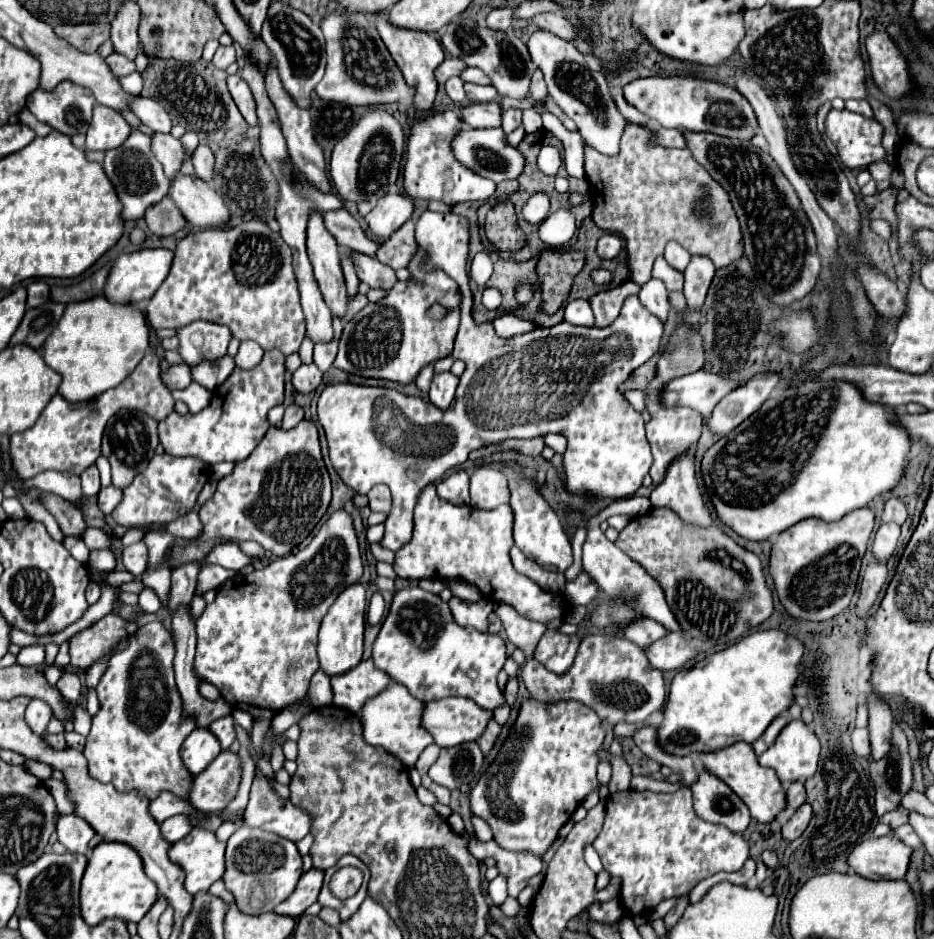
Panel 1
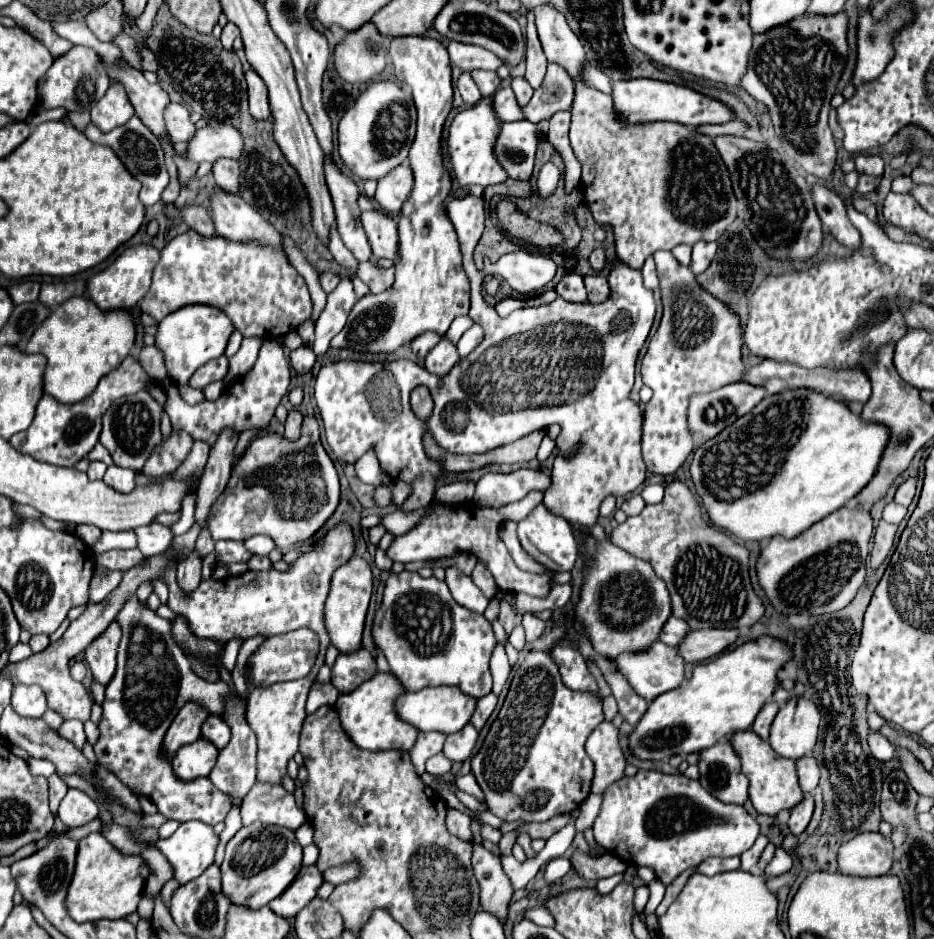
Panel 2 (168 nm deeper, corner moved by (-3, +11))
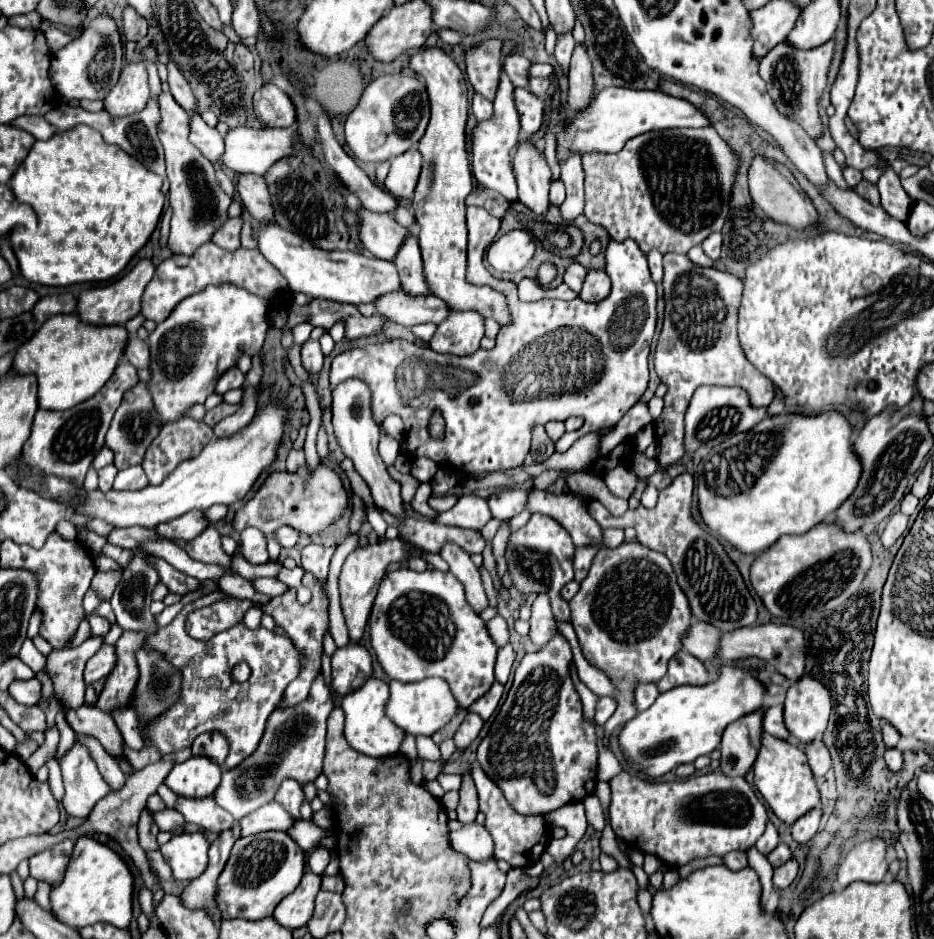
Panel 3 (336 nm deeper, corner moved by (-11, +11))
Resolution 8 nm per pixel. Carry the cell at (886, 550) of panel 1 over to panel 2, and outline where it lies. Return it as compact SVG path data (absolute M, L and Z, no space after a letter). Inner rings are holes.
M895 502L887 504L887 506L885 506L885 510L883 510L883 518L885 518L887 522L893 522L893 524L899 524L899 522L905 518L906 514L907 508L899 504L895 504Z

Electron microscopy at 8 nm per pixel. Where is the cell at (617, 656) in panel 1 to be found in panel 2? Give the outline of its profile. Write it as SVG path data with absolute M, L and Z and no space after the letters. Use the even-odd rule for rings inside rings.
M655 642L647 652L635 656L623 654L617 658L617 664L631 688L647 702L677 688L685 678L685 660L679 656L679 650L663 642Z

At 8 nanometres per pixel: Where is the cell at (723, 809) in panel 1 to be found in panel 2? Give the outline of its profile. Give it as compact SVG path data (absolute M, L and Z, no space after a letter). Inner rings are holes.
M729 738L719 740L719 744L699 752L699 756L699 782L707 792L733 804L743 804L749 798L749 780L741 772L741 760Z

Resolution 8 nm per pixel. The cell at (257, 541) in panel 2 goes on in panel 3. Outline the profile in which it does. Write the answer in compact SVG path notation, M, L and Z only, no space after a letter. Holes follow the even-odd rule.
M283 526L283 528L275 530L275 538L277 538L277 542L279 542L283 548L293 548L293 546L297 544L297 540L299 540L299 534L297 534L297 530Z

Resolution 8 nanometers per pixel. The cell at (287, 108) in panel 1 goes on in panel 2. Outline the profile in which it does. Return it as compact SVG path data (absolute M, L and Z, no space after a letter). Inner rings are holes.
M325 160L325 178L327 178L327 186L333 198L333 206L335 206L335 224L337 230L341 234L343 244L355 254L355 258L359 262L371 260L373 252L369 246L369 240L365 236L361 222L361 208L357 204L359 198L359 190L355 186L355 182L347 176L343 176L333 162Z

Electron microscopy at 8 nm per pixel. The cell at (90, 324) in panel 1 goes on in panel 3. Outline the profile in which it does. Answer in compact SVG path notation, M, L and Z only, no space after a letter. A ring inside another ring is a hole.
M59 314L51 316L27 344L21 344L15 352L11 372L33 372L39 382L39 408L45 410L69 410L87 398L95 396L117 368L129 334L123 324L83 324L79 316Z

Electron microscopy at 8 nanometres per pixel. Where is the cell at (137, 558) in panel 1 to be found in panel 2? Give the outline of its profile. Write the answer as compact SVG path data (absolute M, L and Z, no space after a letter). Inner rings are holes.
M149 524L147 528L137 528L135 530L137 538L139 538L139 550L145 554L145 556L155 556L155 554L163 554L171 542L173 542L173 532L169 526L163 526L163 524Z

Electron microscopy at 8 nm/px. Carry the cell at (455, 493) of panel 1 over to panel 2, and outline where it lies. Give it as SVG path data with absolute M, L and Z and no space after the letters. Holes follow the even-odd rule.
M451 482L451 484L439 484L435 490L433 502L449 502L449 504L463 504L471 502L475 494L475 484L473 482Z

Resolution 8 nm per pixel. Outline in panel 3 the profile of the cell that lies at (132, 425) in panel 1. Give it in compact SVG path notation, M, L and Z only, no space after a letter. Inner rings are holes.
M139 382L135 388L125 392L123 402L121 402L121 406L117 408L117 412L113 416L111 428L109 428L107 438L105 438L105 444L115 454L115 462L113 462L115 468L125 470L129 466L141 464L147 448L151 446L151 440L155 440L159 430L161 430L159 416L155 416L155 404L151 404L151 394L147 392L147 384Z

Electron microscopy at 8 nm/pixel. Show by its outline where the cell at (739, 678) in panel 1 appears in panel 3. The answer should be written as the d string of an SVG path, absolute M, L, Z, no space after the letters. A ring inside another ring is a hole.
M721 666L715 682L705 686L671 688L663 692L649 710L629 720L619 734L621 750L635 770L641 770L653 778L663 776L679 764L711 754L719 746L721 734L731 722L763 708L765 690L765 684L749 670Z

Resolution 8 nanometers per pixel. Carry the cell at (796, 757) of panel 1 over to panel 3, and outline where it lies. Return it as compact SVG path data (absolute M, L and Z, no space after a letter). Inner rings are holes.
M805 674L787 690L785 726L801 746L807 746L823 736L832 710L831 691Z

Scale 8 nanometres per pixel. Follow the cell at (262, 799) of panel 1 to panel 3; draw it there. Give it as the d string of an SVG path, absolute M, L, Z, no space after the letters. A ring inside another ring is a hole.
M273 800L241 820L241 836L251 836L263 830L289 830L293 824L295 820L291 814Z

